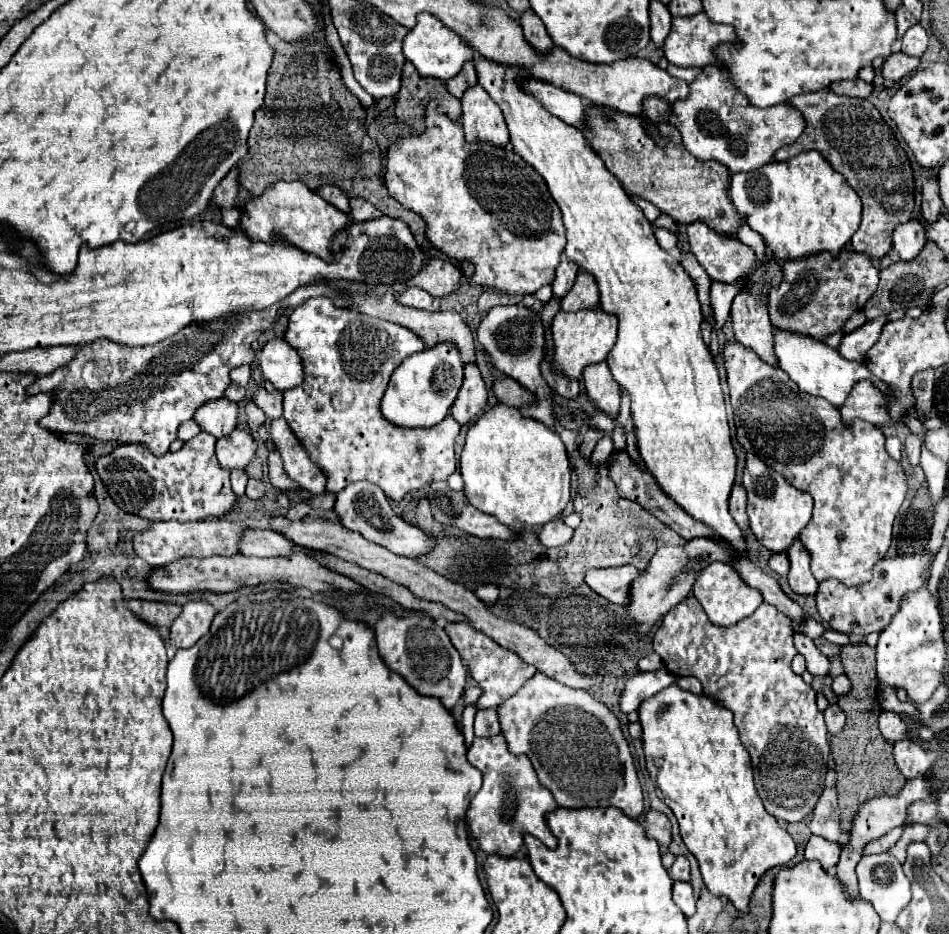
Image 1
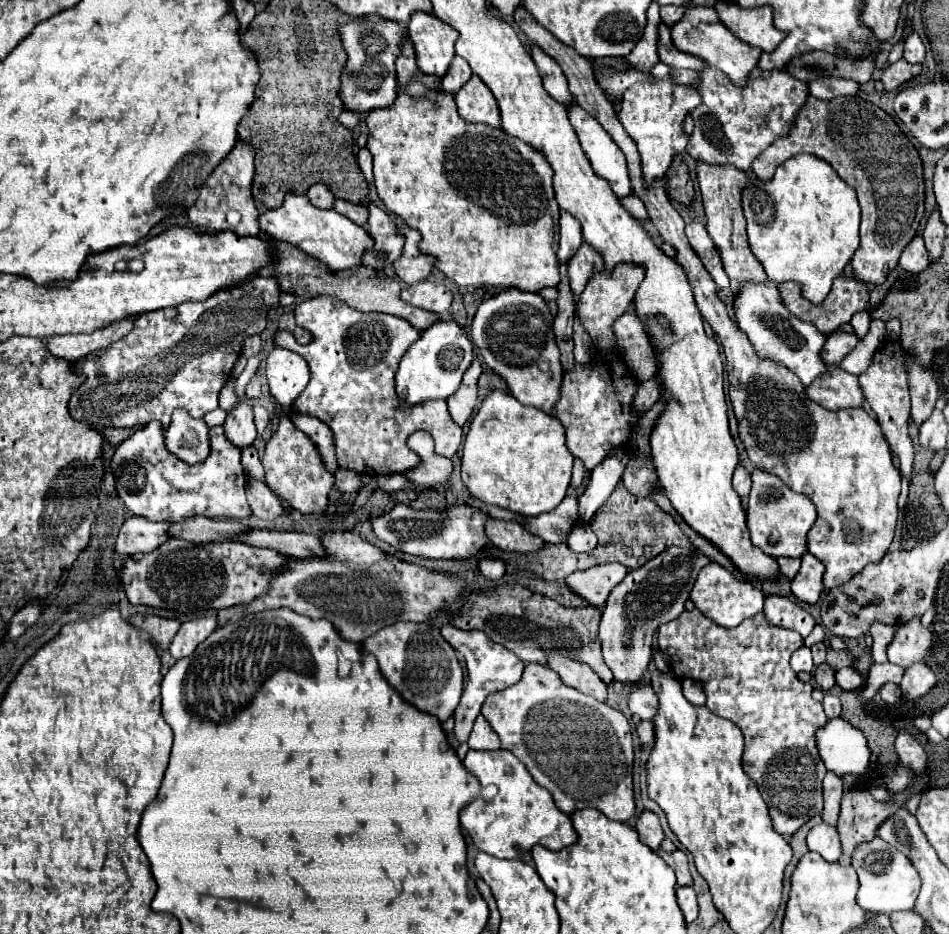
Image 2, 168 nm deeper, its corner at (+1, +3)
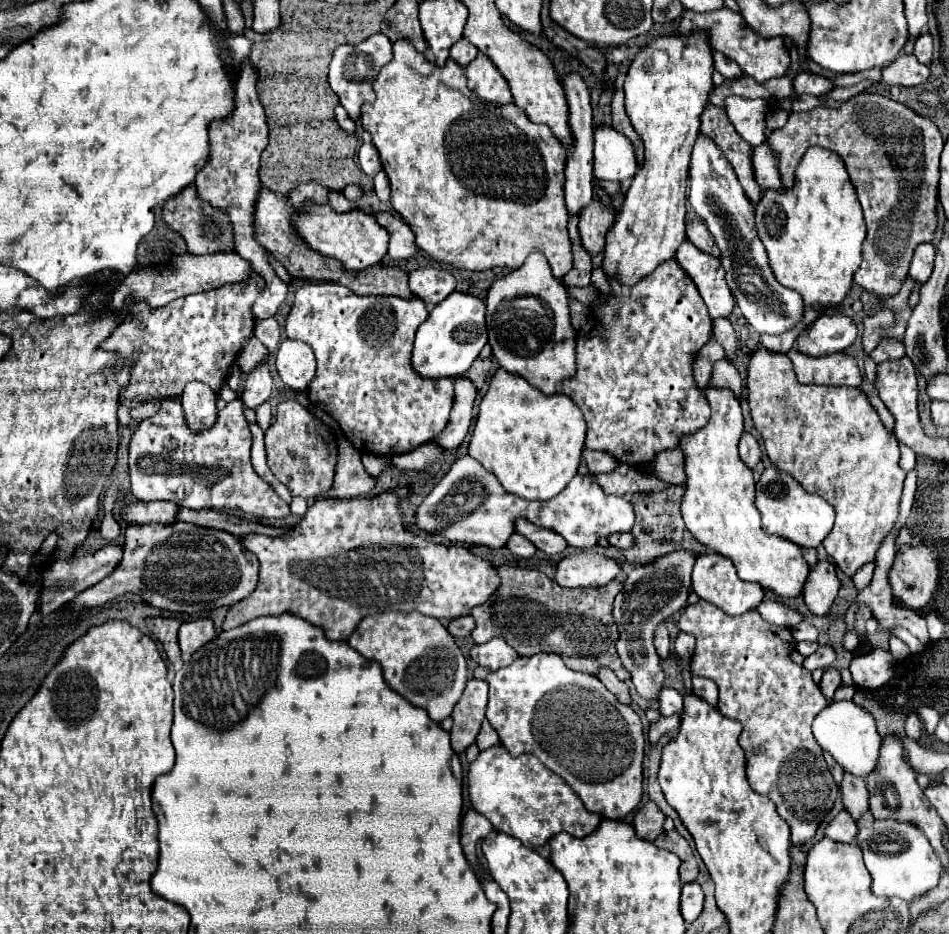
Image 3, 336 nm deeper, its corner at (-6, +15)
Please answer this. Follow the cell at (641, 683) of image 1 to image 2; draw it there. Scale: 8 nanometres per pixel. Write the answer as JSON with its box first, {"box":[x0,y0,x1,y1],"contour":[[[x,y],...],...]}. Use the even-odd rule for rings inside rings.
{"box":[630,685,658,721],"contour":[[[638,685],[630,693],[630,711],[640,719],[652,721],[652,717],[656,715],[656,709],[658,709],[658,697],[650,685]]]}

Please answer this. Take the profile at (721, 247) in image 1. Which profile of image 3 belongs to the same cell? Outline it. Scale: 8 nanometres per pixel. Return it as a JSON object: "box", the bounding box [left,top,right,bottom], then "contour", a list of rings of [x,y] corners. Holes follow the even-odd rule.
{"box":[687,219,719,257],"contour":[[[695,219],[695,221],[691,221],[691,223],[687,225],[687,239],[689,239],[695,247],[699,247],[701,251],[705,251],[705,253],[709,253],[709,255],[713,255],[713,257],[719,257],[719,247],[715,245],[715,241],[713,241],[713,237],[711,237],[707,225],[703,225],[701,219]]]}

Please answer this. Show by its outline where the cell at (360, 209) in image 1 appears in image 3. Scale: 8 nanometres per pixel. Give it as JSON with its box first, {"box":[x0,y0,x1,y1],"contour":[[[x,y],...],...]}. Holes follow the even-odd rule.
{"box":[329,191,357,213],"contour":[[[331,191],[329,193],[329,205],[337,211],[337,213],[343,213],[343,211],[351,211],[357,207],[357,201],[349,201],[345,199],[345,195],[341,191]]]}

